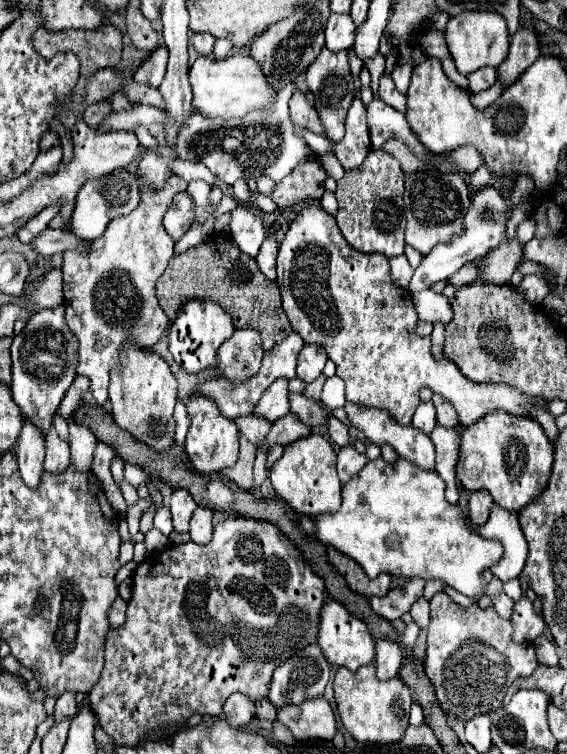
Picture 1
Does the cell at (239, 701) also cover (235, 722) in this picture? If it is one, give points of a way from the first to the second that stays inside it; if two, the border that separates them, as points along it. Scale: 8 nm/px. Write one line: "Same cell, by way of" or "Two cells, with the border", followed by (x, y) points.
Same cell, by way of (242, 712)

